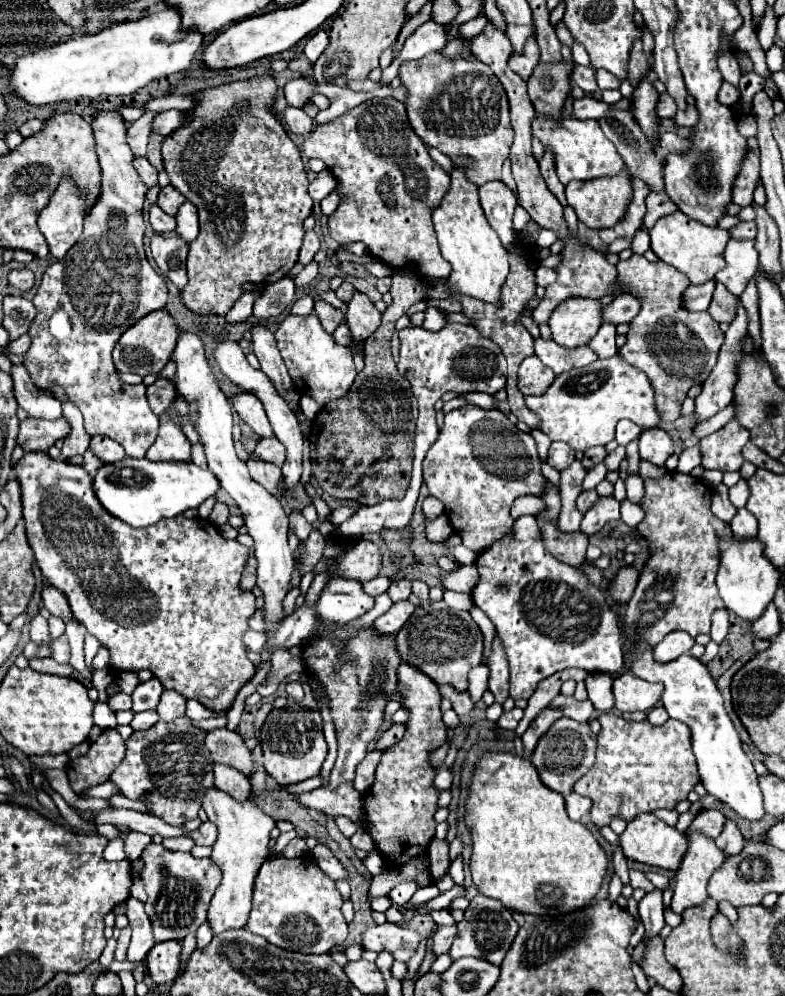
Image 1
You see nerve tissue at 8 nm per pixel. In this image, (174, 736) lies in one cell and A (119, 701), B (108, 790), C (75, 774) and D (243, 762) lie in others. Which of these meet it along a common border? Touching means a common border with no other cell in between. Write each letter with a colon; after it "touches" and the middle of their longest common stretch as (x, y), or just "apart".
A: apart
B: touches (115, 785)
C: touches (121, 759)
D: touches (206, 748)

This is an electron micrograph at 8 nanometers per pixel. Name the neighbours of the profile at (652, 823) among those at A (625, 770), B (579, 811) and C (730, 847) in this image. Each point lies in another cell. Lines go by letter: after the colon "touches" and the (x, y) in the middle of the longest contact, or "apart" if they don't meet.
A: touches (638, 815)
B: apart
C: apart

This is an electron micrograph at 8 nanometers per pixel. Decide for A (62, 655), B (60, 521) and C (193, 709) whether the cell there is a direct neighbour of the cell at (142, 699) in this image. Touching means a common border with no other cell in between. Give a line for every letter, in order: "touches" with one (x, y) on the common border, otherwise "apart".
A: apart
B: touches (159, 681)
C: apart

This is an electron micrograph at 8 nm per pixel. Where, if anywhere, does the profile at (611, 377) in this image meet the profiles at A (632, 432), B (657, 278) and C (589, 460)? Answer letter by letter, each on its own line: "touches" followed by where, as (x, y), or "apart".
A: touches (630, 421)
B: touches (647, 378)
C: touches (593, 447)

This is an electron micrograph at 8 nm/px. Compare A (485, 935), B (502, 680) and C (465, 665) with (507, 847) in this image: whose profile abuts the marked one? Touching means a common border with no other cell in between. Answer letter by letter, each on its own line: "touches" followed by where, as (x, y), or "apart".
A: touches (496, 899)
B: apart
C: apart

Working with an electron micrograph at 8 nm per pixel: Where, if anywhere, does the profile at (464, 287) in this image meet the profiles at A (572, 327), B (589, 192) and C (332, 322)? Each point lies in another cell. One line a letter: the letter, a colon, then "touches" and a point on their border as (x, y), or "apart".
A: apart
B: apart
C: apart

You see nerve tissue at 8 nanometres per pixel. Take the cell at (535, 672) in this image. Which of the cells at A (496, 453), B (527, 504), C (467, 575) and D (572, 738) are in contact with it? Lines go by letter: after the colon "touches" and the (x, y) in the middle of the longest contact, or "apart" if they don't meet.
A: touches (499, 539)
B: touches (525, 514)
C: touches (478, 578)
D: apart

